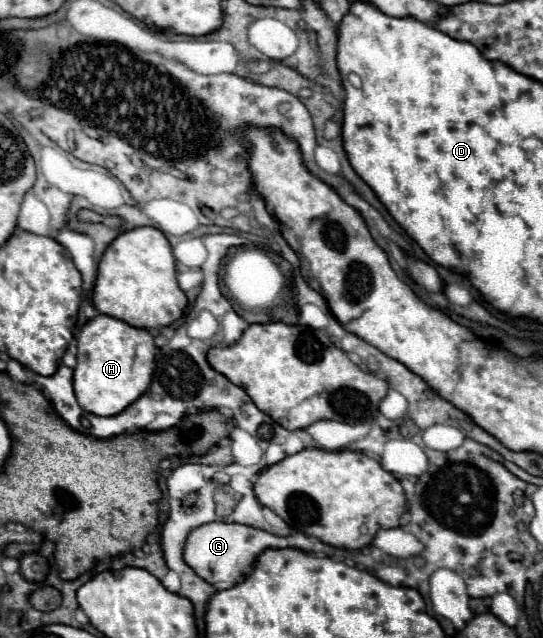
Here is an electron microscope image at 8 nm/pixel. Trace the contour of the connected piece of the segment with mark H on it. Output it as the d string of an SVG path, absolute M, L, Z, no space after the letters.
M96 315L78 333L78 365L74 369L74 393L78 405L94 415L116 415L134 403L148 387L154 371L154 337L146 329L132 327L108 315Z

